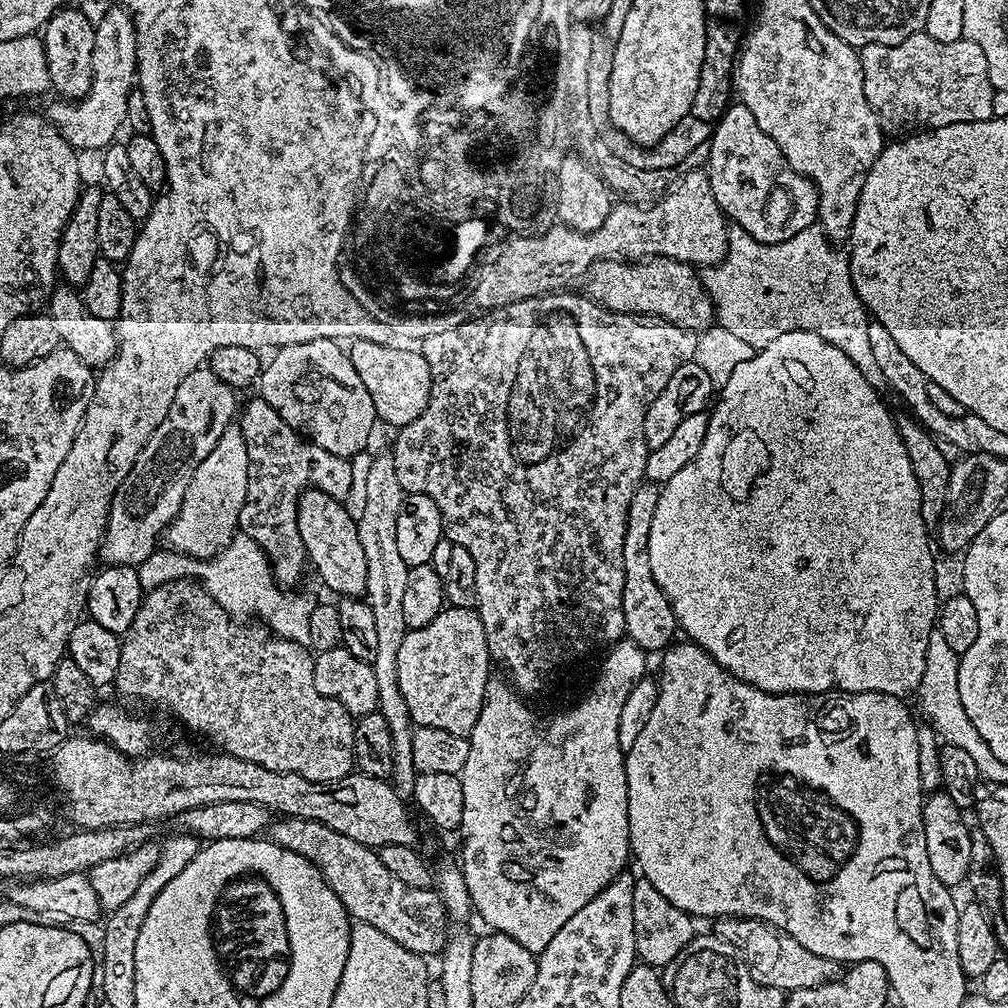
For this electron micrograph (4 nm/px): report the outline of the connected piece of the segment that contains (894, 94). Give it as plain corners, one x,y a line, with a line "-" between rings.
916,32
910,38
906,38
897,44
868,44
865,48
859,49
860,65
862,66
862,82
866,90
866,102
878,114
880,125
884,127
885,133
900,132
899,134
915,134
921,130
937,128
938,126
954,126
958,122
982,122
983,120
992,119
994,110
994,94
996,93
990,82
990,75
987,69
987,62
982,48
977,43
966,39
958,42
938,42
930,38
928,33

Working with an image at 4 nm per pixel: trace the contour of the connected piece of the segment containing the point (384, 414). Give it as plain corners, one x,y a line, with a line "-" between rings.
353,340
346,351
354,370
358,370
358,378
362,378
362,386
370,390
370,402
374,402
377,421
381,425
389,424
392,430
399,430
414,422
414,418
426,410
430,402
432,375
423,351
411,352
408,346
392,347
391,343

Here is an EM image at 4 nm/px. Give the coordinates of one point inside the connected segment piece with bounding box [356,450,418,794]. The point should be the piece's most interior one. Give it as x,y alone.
386,574

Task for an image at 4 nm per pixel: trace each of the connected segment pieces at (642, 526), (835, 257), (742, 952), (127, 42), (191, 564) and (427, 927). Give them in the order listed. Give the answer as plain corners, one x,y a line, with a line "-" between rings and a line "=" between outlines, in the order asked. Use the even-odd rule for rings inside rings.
648,514
636,515
629,515
626,522
626,542
622,542
624,631
627,639
633,640
645,654
652,654
652,652
660,654
677,639
678,625
666,594
662,594
662,586
658,586
658,582
654,582
654,574
650,571
650,522
652,517
=
732,226
728,230
728,249
724,259
703,269
704,289
712,299
715,323
748,342
755,350
774,342
778,334
790,334
794,330
818,334
818,338
830,342
830,346
838,346
838,350
842,350
846,358
850,358
850,362
854,362
858,370
862,370
862,378
866,378
870,386
880,390
885,387
886,378
874,353
870,351
868,310
854,290
847,255
836,248
839,247
834,246
819,226
802,230
794,234
794,238
786,238
786,242
781,244
763,244
750,238
746,230
=
722,916
715,921
714,935
722,938
730,946
734,946
736,955
750,970
750,978
756,984
767,988
777,988
779,992
790,993
794,990
810,990
816,986
829,984
842,975
842,965
838,960
822,958
812,951
806,950
798,938
790,938
790,934
780,931
764,920
749,920
742,916
=
119,6
112,7
95,26
96,37
94,38
94,78
88,93
80,100
67,101
63,98
57,99
57,104
52,104
46,109
46,115
52,121
52,125
59,130
62,138
71,148
100,148
106,149
117,139
120,127
125,127
128,118
128,99
134,91
134,85
138,80
136,70
136,31
130,13
=
233,536
231,542
211,560
193,560
191,556
183,556
181,552
157,550
139,564
138,571
140,584
146,590
168,584
171,580
195,578
232,617
259,618
283,640
292,640
295,644
302,645
308,643
313,601
308,601
304,596
291,596
290,593
283,592
280,589
283,587
272,575
268,557
248,536
=
297,816
273,819
266,836
273,844
294,850
294,854
302,854
302,858
309,860
323,874
330,890
338,894
353,921
375,926
389,938
394,938
398,946
406,946
406,950
417,952
419,956
428,958
431,952
443,952
450,921
440,896
432,888
406,886
406,882
394,878
394,874
382,866
377,849
362,846
362,842
354,842
354,838
338,834
338,830
330,830
330,826
322,822

